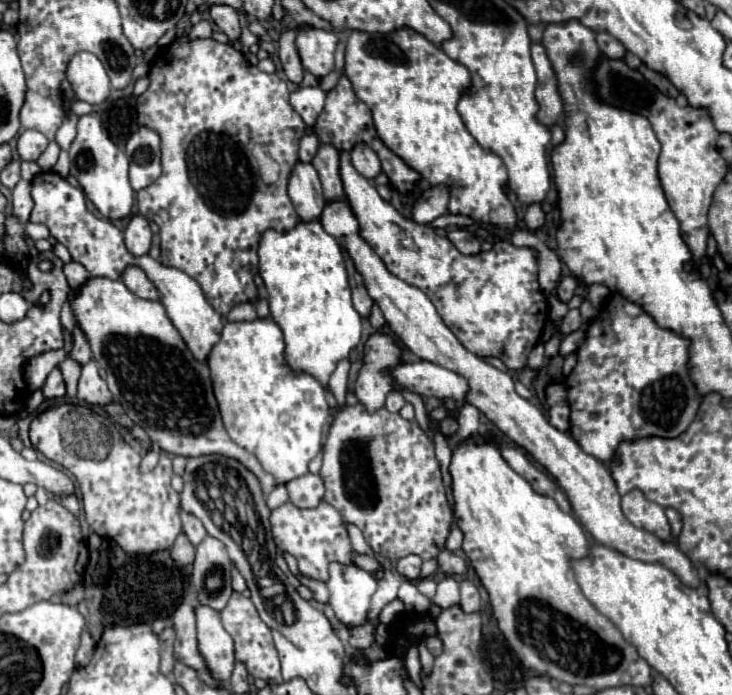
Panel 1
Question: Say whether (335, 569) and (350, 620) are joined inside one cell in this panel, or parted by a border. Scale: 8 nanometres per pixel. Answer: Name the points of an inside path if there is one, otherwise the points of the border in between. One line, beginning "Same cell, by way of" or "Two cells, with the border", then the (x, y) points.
Same cell, by way of (340, 595)

